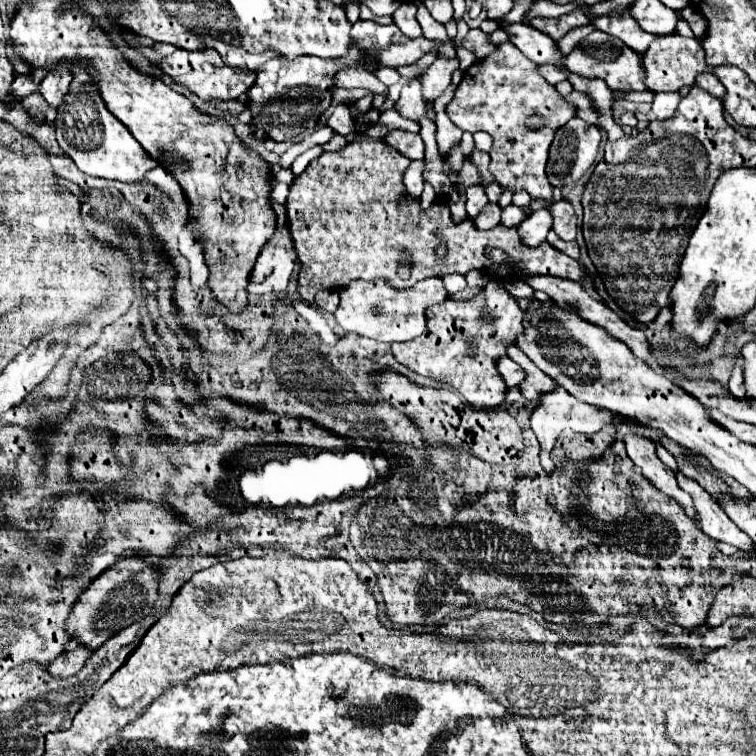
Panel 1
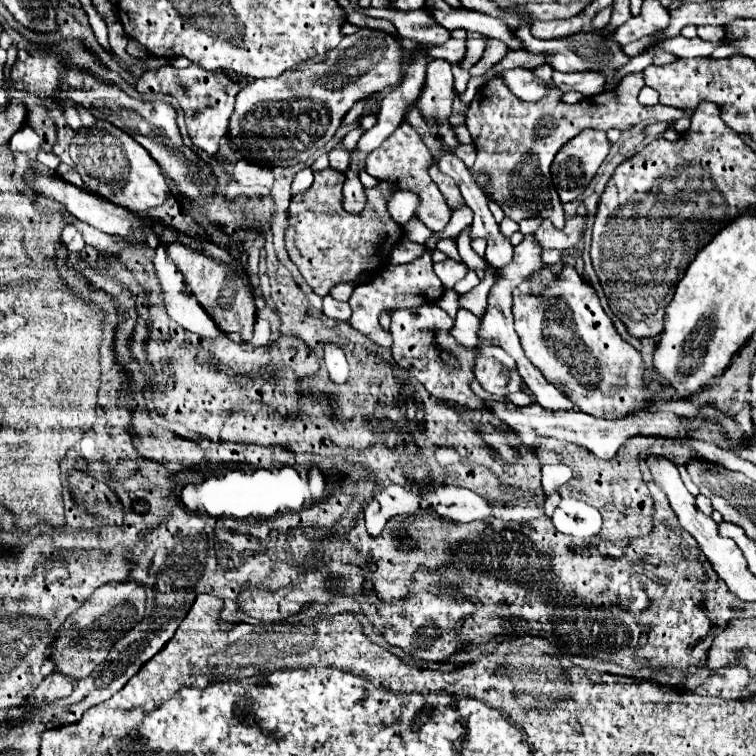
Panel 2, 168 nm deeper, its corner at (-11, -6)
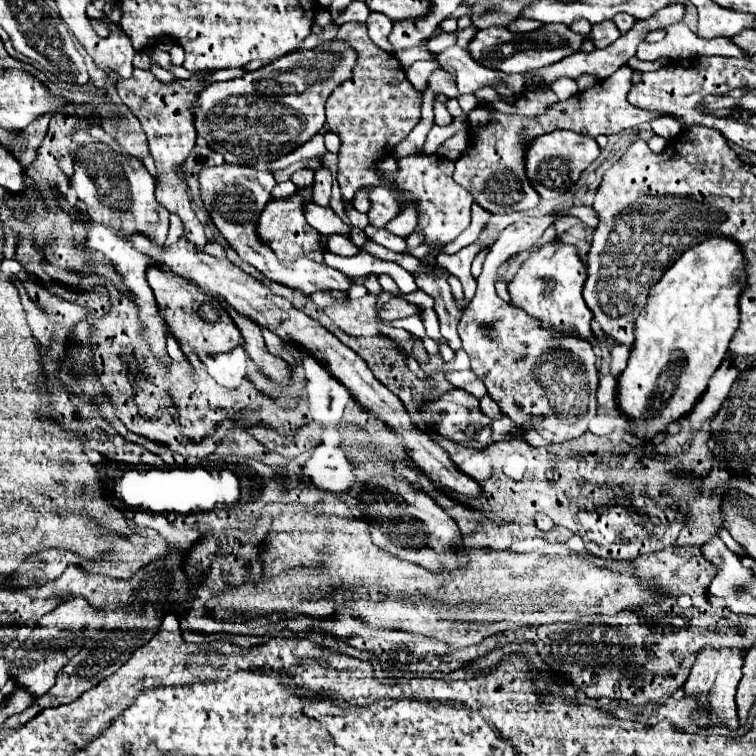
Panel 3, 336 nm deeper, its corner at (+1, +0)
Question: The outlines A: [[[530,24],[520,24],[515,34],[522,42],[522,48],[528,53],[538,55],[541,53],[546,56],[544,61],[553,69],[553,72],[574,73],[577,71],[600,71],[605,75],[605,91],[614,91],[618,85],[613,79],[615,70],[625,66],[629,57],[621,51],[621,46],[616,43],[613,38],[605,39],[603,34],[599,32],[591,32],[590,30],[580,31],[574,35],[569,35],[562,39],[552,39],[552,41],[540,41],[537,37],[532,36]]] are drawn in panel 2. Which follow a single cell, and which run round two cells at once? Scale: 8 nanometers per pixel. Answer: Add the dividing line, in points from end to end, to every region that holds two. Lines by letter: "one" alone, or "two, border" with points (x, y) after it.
A: one

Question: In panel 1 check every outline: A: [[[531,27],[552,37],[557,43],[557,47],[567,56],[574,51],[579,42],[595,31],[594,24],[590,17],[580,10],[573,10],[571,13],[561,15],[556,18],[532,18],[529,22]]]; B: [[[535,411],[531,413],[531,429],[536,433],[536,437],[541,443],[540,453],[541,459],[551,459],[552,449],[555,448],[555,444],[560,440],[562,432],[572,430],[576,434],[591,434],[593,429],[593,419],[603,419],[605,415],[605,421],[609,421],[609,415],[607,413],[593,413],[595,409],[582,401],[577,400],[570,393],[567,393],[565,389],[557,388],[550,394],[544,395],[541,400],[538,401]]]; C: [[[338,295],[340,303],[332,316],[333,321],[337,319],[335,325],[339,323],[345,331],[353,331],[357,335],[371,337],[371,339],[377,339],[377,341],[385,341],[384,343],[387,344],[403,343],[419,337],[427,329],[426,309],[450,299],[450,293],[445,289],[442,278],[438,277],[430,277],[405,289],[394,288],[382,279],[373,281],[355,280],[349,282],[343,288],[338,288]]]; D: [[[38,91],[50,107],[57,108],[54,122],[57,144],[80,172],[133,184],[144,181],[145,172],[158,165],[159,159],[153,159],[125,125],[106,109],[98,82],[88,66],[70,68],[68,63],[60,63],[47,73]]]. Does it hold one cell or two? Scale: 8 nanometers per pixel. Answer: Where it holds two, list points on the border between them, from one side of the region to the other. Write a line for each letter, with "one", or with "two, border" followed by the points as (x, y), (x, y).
A: two, border (590, 21), (588, 24), (571, 28), (556, 41)
B: one
C: one
D: two, border (72, 68), (68, 89), (62, 96), (58, 108)

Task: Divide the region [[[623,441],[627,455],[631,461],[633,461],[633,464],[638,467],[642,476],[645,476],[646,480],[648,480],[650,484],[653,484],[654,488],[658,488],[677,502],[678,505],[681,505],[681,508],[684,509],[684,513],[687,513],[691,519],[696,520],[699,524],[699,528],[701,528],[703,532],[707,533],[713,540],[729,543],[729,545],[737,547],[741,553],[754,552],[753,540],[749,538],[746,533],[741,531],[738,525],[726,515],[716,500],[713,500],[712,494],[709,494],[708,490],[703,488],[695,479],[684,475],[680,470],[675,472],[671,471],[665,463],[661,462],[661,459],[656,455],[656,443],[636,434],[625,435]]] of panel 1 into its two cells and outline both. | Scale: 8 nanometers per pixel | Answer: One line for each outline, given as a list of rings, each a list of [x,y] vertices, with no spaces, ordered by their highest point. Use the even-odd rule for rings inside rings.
[[[636,434],[625,435],[623,441],[627,455],[633,461],[633,464],[638,467],[642,476],[645,476],[654,488],[658,488],[678,505],[681,505],[684,513],[687,513],[691,519],[697,521],[696,509],[694,509],[691,496],[679,487],[674,471],[671,471],[656,455],[656,443]]]
[[[680,470],[674,473],[679,487],[693,500],[699,528],[713,540],[729,543],[737,547],[741,553],[753,553],[753,540],[726,515],[716,500],[713,500],[712,494],[709,494],[698,481],[687,477]]]

